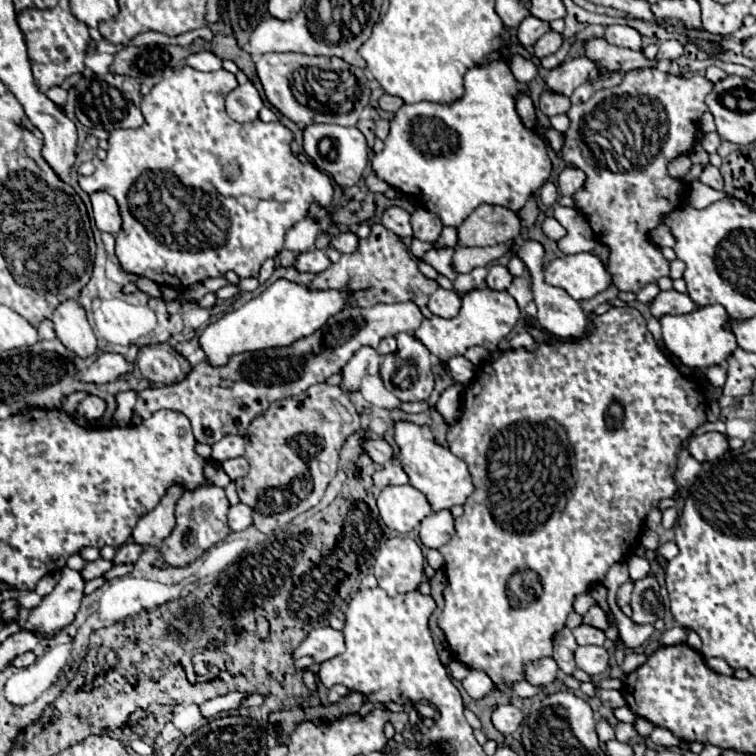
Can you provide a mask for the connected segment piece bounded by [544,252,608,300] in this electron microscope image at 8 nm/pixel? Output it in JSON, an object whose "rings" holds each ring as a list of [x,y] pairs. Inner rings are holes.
{"rings":[[[582,252],[582,254],[574,254],[574,256],[564,256],[564,258],[556,258],[554,262],[550,262],[546,266],[546,282],[558,288],[564,288],[574,300],[586,300],[588,298],[588,274],[596,274],[596,272],[608,272],[606,264],[590,254],[590,252]],[[580,258],[590,258],[588,264],[580,266]]]}

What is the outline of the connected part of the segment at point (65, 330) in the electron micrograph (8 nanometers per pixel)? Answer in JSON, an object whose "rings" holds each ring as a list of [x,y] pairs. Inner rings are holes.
{"rings":[[[78,298],[60,304],[52,314],[52,322],[56,336],[66,348],[76,352],[78,356],[92,356],[96,352],[96,336]]]}

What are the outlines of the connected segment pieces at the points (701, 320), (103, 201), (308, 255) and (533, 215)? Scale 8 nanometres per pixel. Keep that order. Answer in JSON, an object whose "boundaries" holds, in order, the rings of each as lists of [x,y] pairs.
{"boundaries":[[[[720,304],[698,306],[696,310],[680,316],[662,316],[660,318],[662,340],[664,346],[690,368],[706,368],[722,364],[738,346],[734,334],[724,330],[726,322],[728,322],[728,312]]],[[[96,192],[90,196],[90,200],[92,200],[92,210],[94,210],[94,220],[98,230],[118,236],[122,228],[122,220],[120,220],[120,208],[116,200],[106,192]]],[[[308,250],[308,252],[298,254],[298,258],[294,262],[294,268],[298,272],[314,272],[314,274],[318,274],[318,272],[324,272],[330,264],[332,262],[328,260],[326,252],[322,252],[322,250]]],[[[530,196],[528,198],[528,202],[526,202],[526,206],[518,212],[518,216],[520,216],[520,220],[522,220],[522,226],[532,226],[534,222],[536,222],[536,218],[538,218],[538,204],[536,204],[536,196]]]]}

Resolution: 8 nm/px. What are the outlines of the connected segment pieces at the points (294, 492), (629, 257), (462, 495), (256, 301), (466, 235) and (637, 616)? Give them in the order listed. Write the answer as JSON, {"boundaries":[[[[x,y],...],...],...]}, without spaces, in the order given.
{"boundaries":[[[[314,384],[298,396],[276,400],[264,416],[256,416],[246,432],[248,476],[236,480],[240,502],[254,510],[254,526],[272,532],[304,510],[316,506],[336,476],[338,452],[348,434],[360,428],[360,418],[340,386]]],[[[644,68],[644,70],[632,70],[632,72],[620,72],[620,70],[616,70],[616,72],[622,74],[622,78],[624,78],[618,86],[614,86],[614,88],[600,88],[600,90],[596,90],[596,92],[592,94],[592,98],[590,98],[588,102],[582,102],[582,104],[572,106],[572,108],[568,110],[570,128],[568,128],[566,134],[564,134],[562,160],[564,160],[566,164],[572,164],[572,166],[580,168],[580,170],[586,174],[584,188],[580,188],[580,192],[574,192],[574,194],[572,194],[574,206],[576,206],[576,210],[580,210],[580,212],[586,216],[586,220],[588,220],[592,232],[596,234],[596,238],[598,238],[604,246],[608,246],[608,250],[610,250],[610,256],[608,256],[610,274],[614,276],[616,288],[620,288],[620,290],[630,290],[630,292],[638,292],[638,290],[642,290],[646,284],[654,284],[654,282],[658,282],[662,276],[668,276],[668,272],[670,272],[668,260],[662,256],[660,248],[656,248],[656,244],[652,244],[652,242],[648,240],[648,232],[650,232],[652,228],[656,228],[656,226],[664,220],[664,216],[666,216],[668,212],[672,212],[672,208],[680,208],[680,206],[684,206],[684,202],[686,202],[688,184],[682,182],[682,180],[678,180],[678,178],[672,178],[672,176],[668,174],[666,166],[668,166],[676,156],[688,154],[688,152],[692,150],[694,140],[696,140],[696,132],[698,132],[700,116],[708,110],[708,106],[706,106],[704,100],[706,100],[706,96],[708,96],[708,92],[714,88],[714,84],[712,84],[706,76],[684,78],[684,76],[674,76],[674,74],[662,72],[662,70],[658,70],[658,68]]],[[[406,420],[396,422],[394,424],[394,442],[398,448],[396,460],[408,474],[410,484],[428,498],[432,512],[448,510],[456,504],[464,504],[466,498],[474,492],[472,476],[468,472],[466,462],[460,460],[458,456],[454,456],[448,448],[444,448],[444,446],[436,444],[432,438],[428,438],[424,434],[422,426],[418,426],[414,422],[406,422]]],[[[276,280],[260,296],[252,298],[238,310],[228,312],[214,324],[208,324],[200,334],[200,346],[212,366],[224,366],[228,356],[248,350],[264,350],[276,346],[290,346],[294,340],[322,328],[326,320],[348,306],[350,292],[346,290],[310,290],[290,280]]],[[[478,206],[458,228],[460,246],[494,246],[520,234],[518,216],[502,206]]],[[[654,576],[636,580],[630,600],[630,606],[634,610],[632,620],[638,624],[654,624],[664,612],[664,606],[658,596],[660,596],[660,586]]]]}

